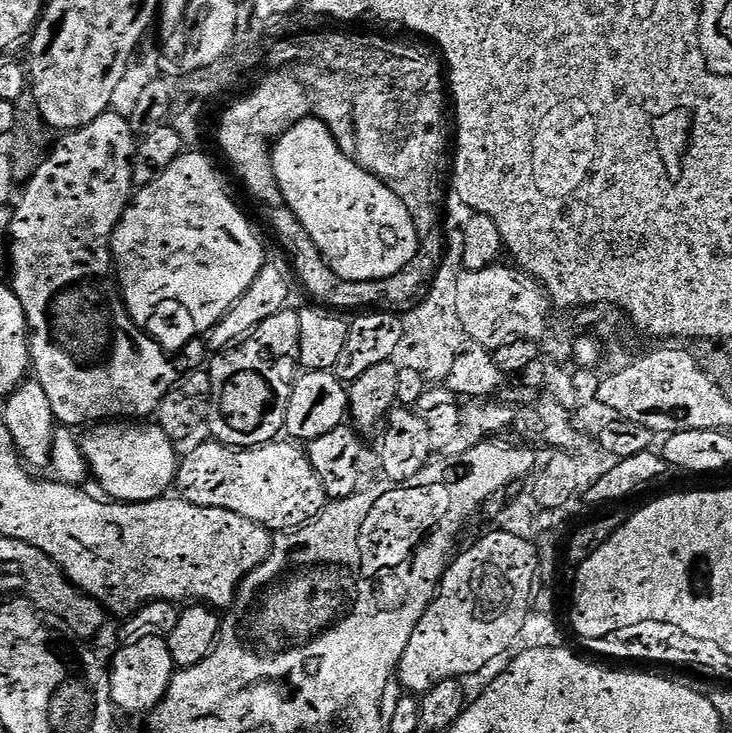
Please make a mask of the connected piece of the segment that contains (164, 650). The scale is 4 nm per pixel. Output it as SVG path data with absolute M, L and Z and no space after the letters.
M145 634L131 641L125 648L116 652L116 657L110 660L112 701L121 713L144 712L151 713L159 706L174 675L174 661L169 641L160 634Z

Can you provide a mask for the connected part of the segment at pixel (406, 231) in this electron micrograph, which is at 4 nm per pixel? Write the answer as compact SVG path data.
M307 118L293 123L291 127L288 133L285 131L275 141L272 148L272 173L276 175L276 183L280 185L280 194L285 204L300 219L300 224L308 231L308 237L318 246L321 257L332 265L337 277L341 281L367 284L388 280L411 268L422 252L422 247L421 229L410 209L393 194L384 181L360 167L345 149L344 153L336 145L337 137L322 121Z

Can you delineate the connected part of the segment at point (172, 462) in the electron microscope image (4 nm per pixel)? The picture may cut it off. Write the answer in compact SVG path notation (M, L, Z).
M104 422L93 427L88 437L83 437L82 447L84 457L88 460L94 480L104 487L103 495L116 502L137 504L138 502L150 502L159 500L165 495L164 492L171 484L175 485L178 480L178 460L176 464L177 445L152 422L136 422L133 428L127 428L124 422Z

